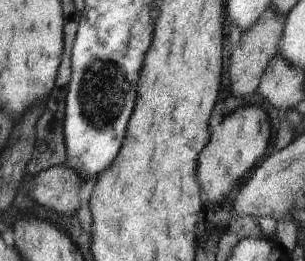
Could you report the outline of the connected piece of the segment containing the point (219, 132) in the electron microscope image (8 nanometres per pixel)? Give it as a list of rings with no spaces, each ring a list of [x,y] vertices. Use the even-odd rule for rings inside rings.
[[[247,104],[241,106],[239,110],[233,110],[233,114],[229,114],[213,130],[211,142],[199,154],[199,162],[197,162],[197,178],[201,182],[201,200],[205,206],[217,206],[225,196],[235,192],[235,183],[245,174],[249,174],[265,154],[271,128],[265,110],[257,104]]]

